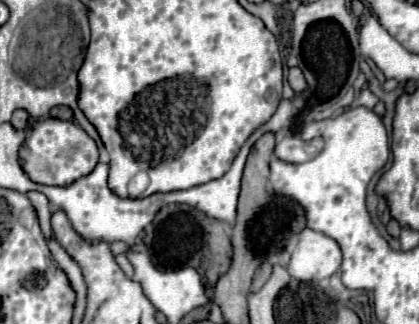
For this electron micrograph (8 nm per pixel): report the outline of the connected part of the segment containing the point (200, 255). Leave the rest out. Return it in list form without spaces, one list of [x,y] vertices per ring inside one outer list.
[[[166,205],[152,223],[152,235],[148,241],[148,249],[156,265],[166,269],[178,269],[182,267],[182,261],[186,265],[192,265],[198,269],[198,273],[204,277],[206,283],[206,295],[212,297],[212,289],[216,281],[222,277],[222,273],[228,271],[232,261],[232,245],[230,245],[230,233],[224,223],[208,219],[202,211],[190,207],[190,205]]]

